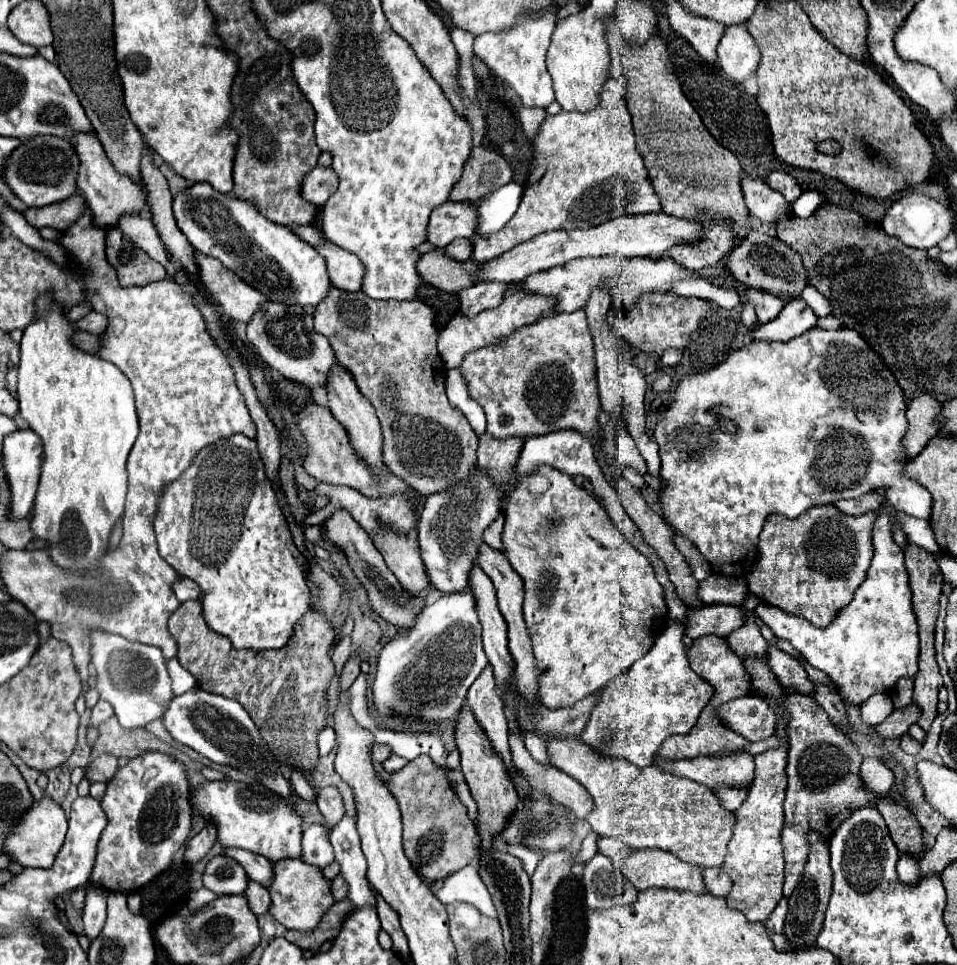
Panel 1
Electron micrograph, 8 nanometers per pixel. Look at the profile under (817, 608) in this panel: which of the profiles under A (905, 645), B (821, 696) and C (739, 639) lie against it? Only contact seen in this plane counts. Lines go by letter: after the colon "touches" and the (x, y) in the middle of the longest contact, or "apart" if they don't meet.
A: touches (840, 610)
B: apart
C: apart

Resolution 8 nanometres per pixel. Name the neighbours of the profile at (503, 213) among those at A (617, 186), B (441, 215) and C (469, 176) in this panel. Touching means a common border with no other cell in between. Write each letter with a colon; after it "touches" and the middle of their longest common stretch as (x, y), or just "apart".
A: touches (508, 222)
B: touches (476, 221)
C: touches (495, 188)

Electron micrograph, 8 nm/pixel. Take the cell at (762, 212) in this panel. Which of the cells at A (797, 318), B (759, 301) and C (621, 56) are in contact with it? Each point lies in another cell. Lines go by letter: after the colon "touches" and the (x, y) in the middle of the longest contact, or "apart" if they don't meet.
A: apart
B: apart
C: touches (742, 194)

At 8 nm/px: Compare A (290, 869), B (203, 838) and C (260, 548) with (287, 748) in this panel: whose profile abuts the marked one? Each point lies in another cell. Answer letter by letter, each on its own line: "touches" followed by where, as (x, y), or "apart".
A: apart
B: apart
C: touches (246, 649)

